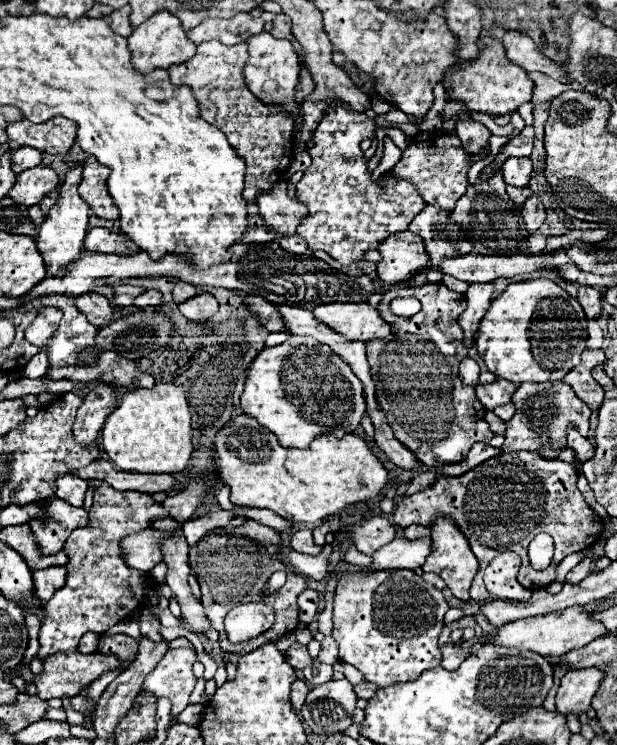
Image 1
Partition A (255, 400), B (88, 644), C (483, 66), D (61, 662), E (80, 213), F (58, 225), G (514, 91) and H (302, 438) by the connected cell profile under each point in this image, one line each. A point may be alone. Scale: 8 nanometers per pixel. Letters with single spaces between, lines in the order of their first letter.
A H
B
C G
D
E F

